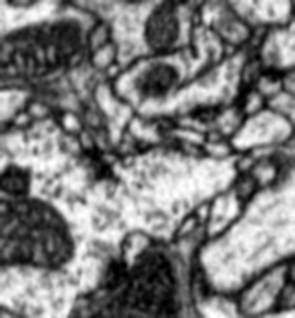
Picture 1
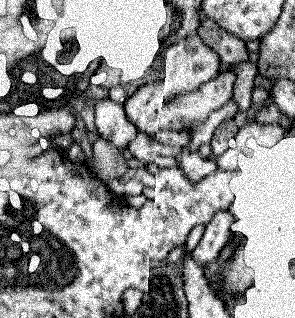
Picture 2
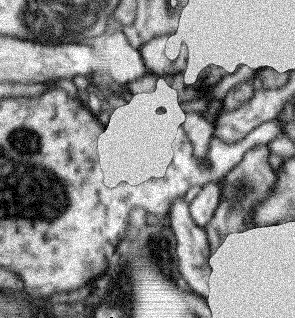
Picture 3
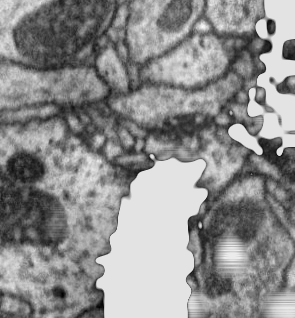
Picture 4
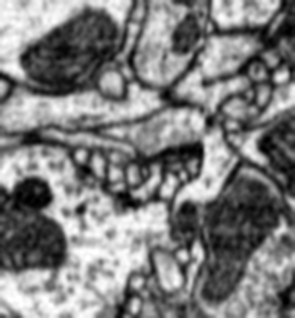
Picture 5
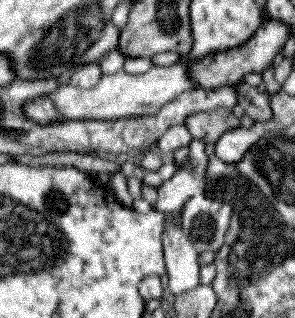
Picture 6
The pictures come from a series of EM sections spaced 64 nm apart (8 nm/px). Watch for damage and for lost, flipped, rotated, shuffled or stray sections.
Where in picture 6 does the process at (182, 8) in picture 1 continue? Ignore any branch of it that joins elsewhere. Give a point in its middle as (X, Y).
(162, 23)

